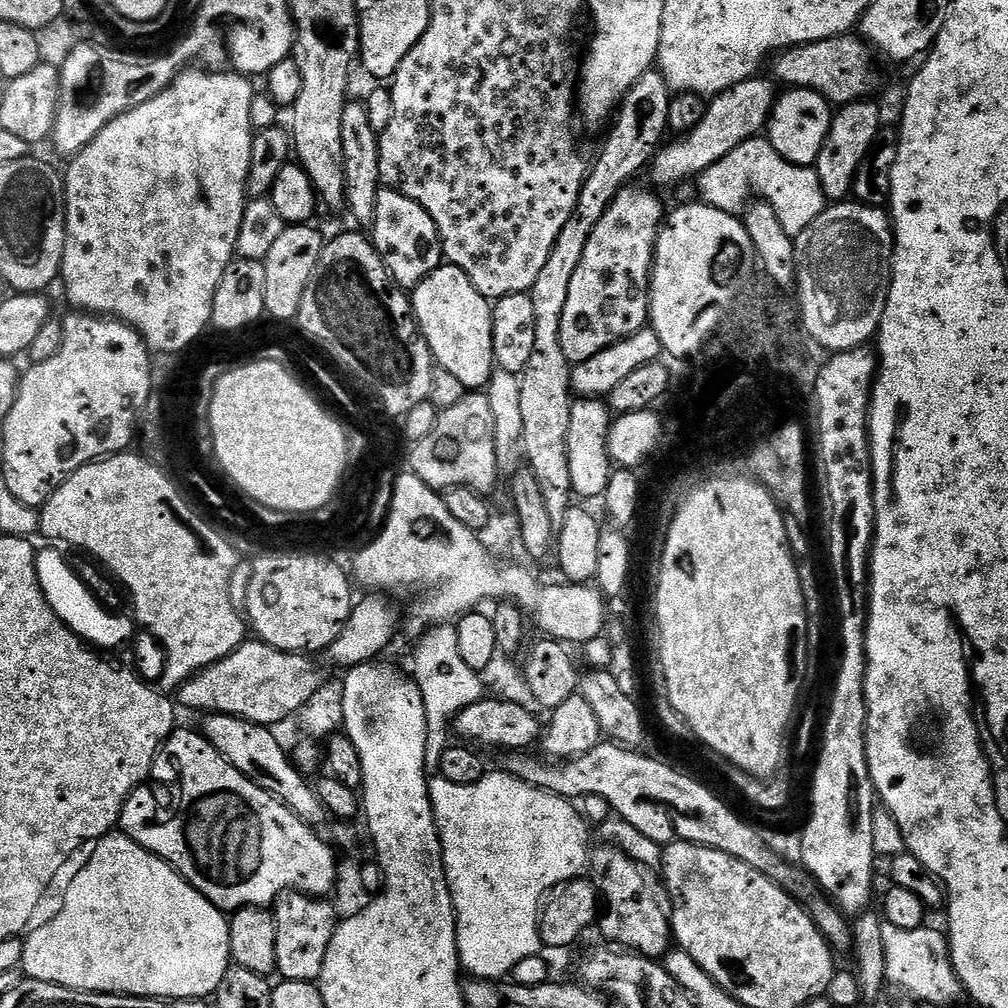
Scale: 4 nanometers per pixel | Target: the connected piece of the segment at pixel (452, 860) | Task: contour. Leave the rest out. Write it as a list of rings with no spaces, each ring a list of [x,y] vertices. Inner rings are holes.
[[[497,770],[485,771],[484,777],[473,784],[455,784],[445,780],[443,776],[436,774],[429,779],[428,793],[436,819],[436,829],[440,835],[440,845],[444,855],[444,869],[448,879],[448,889],[454,902],[456,911],[456,941],[458,942],[458,954],[460,955],[461,969],[469,977],[477,980],[503,980],[522,962],[522,958],[541,955],[542,945],[540,942],[540,906],[544,895],[554,886],[558,886],[567,880],[575,880],[585,875],[590,864],[590,843],[588,844],[589,825],[584,823],[580,813],[576,810],[573,801],[565,800],[562,796],[555,796],[553,792],[545,788],[535,788],[533,784],[522,782],[518,777],[510,773]]]

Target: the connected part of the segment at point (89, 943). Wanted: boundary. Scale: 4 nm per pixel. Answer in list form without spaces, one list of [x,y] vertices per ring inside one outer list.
[[[130,837],[114,842],[106,858],[92,860],[92,872],[86,872],[84,880],[76,880],[76,888],[70,889],[68,897],[68,905],[63,910],[58,910],[51,918],[45,919],[48,921],[41,928],[33,927],[27,933],[22,965],[23,975],[27,979],[50,982],[79,992],[110,992],[117,996],[155,996],[169,1000],[199,1000],[211,997],[218,990],[218,982],[222,982],[222,974],[226,974],[232,958],[229,917],[219,908],[215,908],[194,886],[187,884],[166,861],[138,846],[138,842],[134,842]]]

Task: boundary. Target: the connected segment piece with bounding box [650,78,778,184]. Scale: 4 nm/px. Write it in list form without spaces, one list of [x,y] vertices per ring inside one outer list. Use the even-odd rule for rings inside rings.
[[[753,78],[720,92],[707,101],[704,117],[696,126],[688,129],[673,144],[665,143],[652,158],[650,173],[656,184],[680,184],[683,180],[699,177],[710,166],[714,166],[734,146],[761,135],[765,131],[772,108],[777,102],[777,85],[771,79]]]

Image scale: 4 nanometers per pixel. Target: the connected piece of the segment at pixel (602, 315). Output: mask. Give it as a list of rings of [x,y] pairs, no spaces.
[[[634,187],[624,188],[612,199],[606,214],[602,214],[602,220],[590,234],[582,262],[578,262],[578,270],[574,270],[570,281],[560,337],[562,350],[572,364],[594,358],[598,350],[606,350],[608,344],[623,340],[626,335],[623,324],[633,324],[631,327],[639,330],[649,323],[652,257],[660,225],[666,219],[666,208],[654,193]]]

